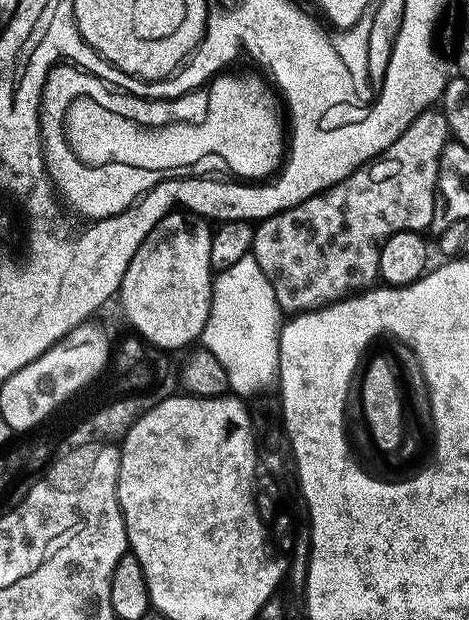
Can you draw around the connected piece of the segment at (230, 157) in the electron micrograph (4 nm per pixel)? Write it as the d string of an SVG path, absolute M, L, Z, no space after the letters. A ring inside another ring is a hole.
M229 73L211 78L206 87L211 101L211 118L195 130L195 142L191 142L191 146L195 146L195 154L215 150L222 165L226 169L228 166L236 179L270 179L285 158L285 110L280 95L272 89L266 77Z

